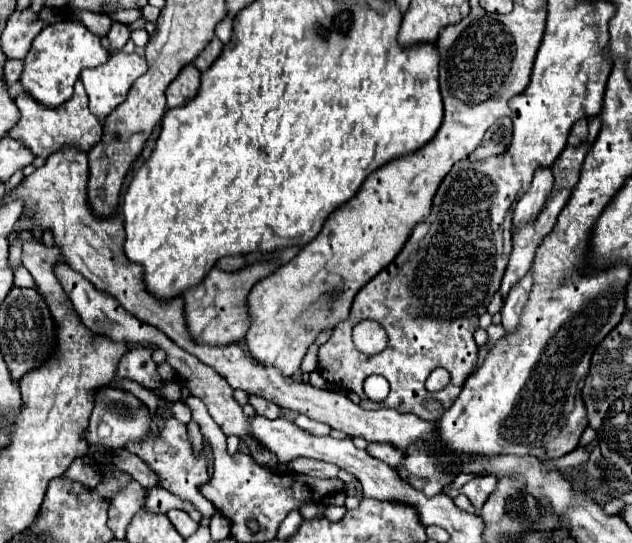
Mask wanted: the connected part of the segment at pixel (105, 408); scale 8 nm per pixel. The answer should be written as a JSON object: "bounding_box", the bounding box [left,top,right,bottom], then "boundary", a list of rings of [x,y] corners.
{"bounding_box":[85,386,151,450],"boundary":[[[101,386],[93,392],[93,412],[89,418],[89,428],[85,432],[87,444],[99,444],[109,450],[117,450],[127,446],[129,442],[143,442],[151,432],[151,410],[131,392],[113,388],[113,386]]]}

